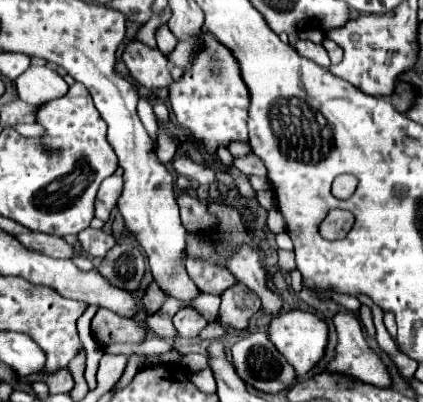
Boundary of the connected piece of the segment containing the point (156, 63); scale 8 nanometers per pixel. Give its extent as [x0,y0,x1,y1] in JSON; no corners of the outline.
[123,41,171,91]

